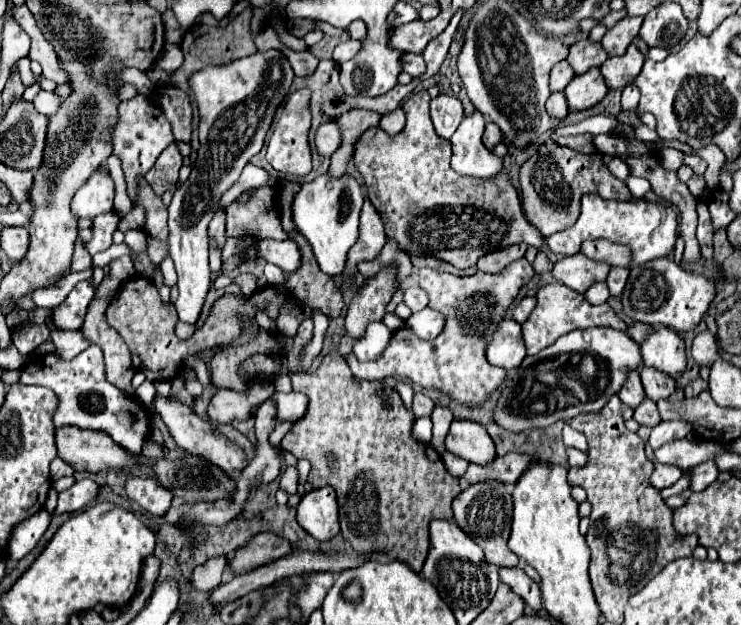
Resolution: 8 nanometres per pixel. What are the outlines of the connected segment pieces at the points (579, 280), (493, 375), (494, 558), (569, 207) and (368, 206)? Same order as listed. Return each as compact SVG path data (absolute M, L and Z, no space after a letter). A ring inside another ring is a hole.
M576 253L572 257L564 257L553 266L552 275L560 283L568 285L576 293L586 293L588 285L596 281L608 279L608 269L612 269L606 261L594 261Z
M526 259L514 261L508 269L488 275L476 273L472 277L456 277L450 273L440 273L434 269L420 269L420 287L428 293L428 307L446 313L446 329L432 341L420 341L412 331L398 329L392 333L390 345L376 361L360 363L352 353L346 361L356 379L410 379L410 383L440 389L456 401L478 405L488 399L488 395L500 387L506 371L494 367L486 361L484 347L496 325L502 321L506 309L518 295L520 287L534 277L534 269Z
M484 481L474 483L466 491L462 491L452 501L454 521L456 525L472 539L476 545L482 547L486 559L496 567L516 567L518 557L508 549L506 541L510 537L510 525L512 525L512 495L504 483L498 481Z
M548 141L546 145L540 145L534 157L530 157L522 169L520 169L520 187L522 187L522 203L524 213L528 215L528 221L536 225L536 229L550 237L552 233L568 229L572 221L576 221L580 213L580 199L584 193L600 193L604 199L616 199L616 201L630 201L630 191L624 185L624 181L616 179L608 167L604 167L602 157L596 155L584 155L568 147L552 145Z
M366 197L360 213L358 241L354 243L354 247L348 253L346 271L344 271L342 279L346 279L348 275L354 277L356 275L356 263L372 261L380 253L384 243L386 243L386 233L384 233L382 219L380 219L378 211L374 209L374 205Z

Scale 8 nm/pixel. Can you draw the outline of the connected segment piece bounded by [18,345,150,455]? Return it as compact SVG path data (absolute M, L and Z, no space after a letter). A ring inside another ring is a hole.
M90 345L72 361L64 361L58 353L38 355L24 363L18 383L48 387L56 393L58 407L56 413L52 415L56 427L76 425L80 429L102 431L108 433L108 437L112 437L112 441L116 441L116 445L120 445L128 453L132 455L142 453L142 445L148 439L150 431L150 415L134 397L120 393L114 385L106 381L104 355L98 345Z

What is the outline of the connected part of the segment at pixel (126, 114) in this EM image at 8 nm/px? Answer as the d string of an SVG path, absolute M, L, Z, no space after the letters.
M136 95L130 101L122 101L118 111L120 111L120 119L118 119L118 125L112 133L112 145L114 145L114 155L122 159L122 171L124 171L124 179L126 179L128 197L132 199L132 203L136 203L138 179L144 177L152 169L158 155L170 143L174 143L174 137L172 137L172 129L170 129L168 119L164 117L164 113L156 105L148 103L146 95Z

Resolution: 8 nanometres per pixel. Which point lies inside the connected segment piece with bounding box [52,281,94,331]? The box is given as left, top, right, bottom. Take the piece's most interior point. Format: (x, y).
(69, 315)

